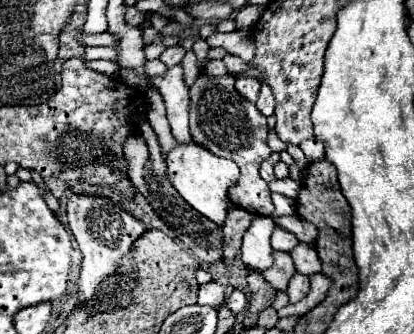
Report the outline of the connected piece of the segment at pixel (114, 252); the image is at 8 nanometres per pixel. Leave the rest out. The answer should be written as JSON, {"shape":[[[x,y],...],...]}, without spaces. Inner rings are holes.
{"shape":[[[70,195],[66,203],[66,217],[68,227],[82,251],[82,267],[76,283],[76,307],[84,307],[86,301],[92,299],[98,291],[98,285],[114,275],[120,259],[130,251],[130,245],[146,231],[146,227],[136,217],[122,211],[118,205],[112,205],[108,199],[84,195]]]}

